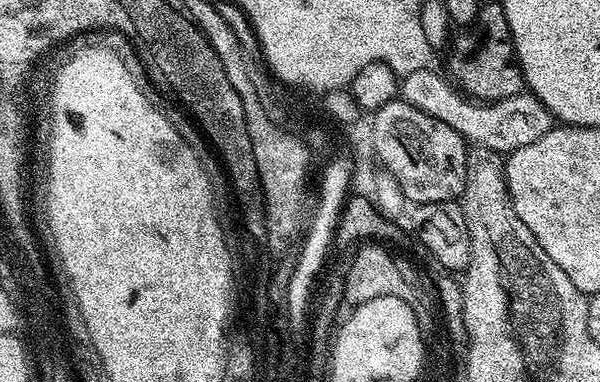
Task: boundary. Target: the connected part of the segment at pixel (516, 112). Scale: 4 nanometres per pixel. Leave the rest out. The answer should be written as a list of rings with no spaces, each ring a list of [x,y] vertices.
[[[434,67],[422,68],[402,77],[401,99],[417,106],[417,110],[425,110],[425,114],[453,126],[453,130],[457,130],[466,141],[480,148],[510,154],[529,142],[537,142],[537,138],[544,136],[553,127],[550,110],[536,96],[520,94],[491,103],[476,102],[453,86],[450,79],[447,81],[435,71]]]

